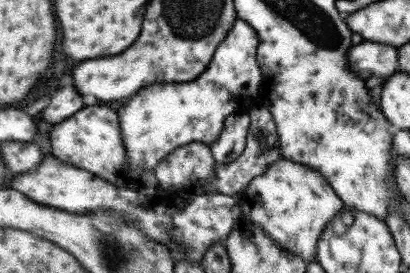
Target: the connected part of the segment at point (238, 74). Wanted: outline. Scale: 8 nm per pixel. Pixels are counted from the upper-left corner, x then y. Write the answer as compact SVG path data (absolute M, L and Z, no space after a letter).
M236 19L227 32L227 35L217 44L206 68L194 80L183 83L159 82L157 85L147 85L139 89L129 101L119 107L116 114L118 117L121 141L125 149L124 154L130 168L135 171L151 170L168 153L182 145L191 142L212 144L217 141L219 132L222 131L222 121L229 114L243 114L251 107L258 104L261 97L260 85L262 81L261 72L255 61L258 37L243 20Z

